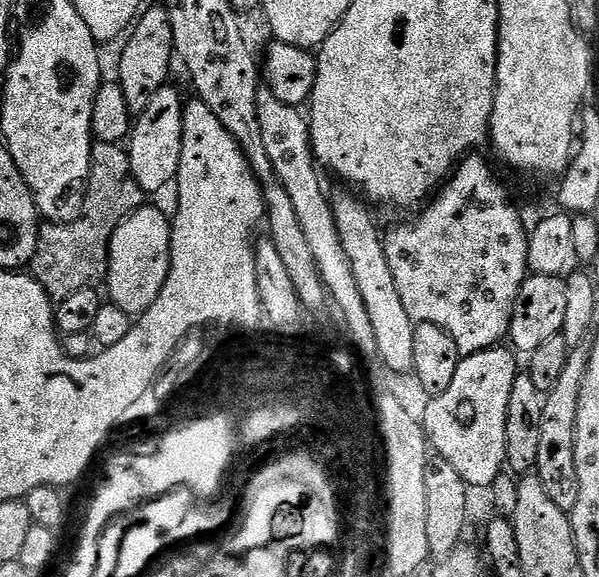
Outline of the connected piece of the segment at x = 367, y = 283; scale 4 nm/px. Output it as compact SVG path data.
M340 191L331 196L332 212L338 237L342 237L342 249L346 249L346 257L350 257L350 269L354 269L358 293L362 293L366 314L374 328L378 360L400 375L409 374L414 365L414 324L402 305L402 297L398 297L394 273L390 273L390 261L384 252L382 231L376 228L376 223L368 212L369 204L359 194L348 191Z

